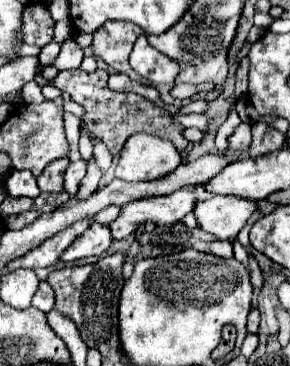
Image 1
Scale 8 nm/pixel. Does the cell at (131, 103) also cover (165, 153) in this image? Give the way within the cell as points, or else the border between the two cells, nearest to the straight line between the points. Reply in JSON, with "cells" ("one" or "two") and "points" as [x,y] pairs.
{"cells":"two","points":[[119,158],[126,140],[132,134],[137,133],[153,134],[158,136],[158,138],[169,140],[181,153]]}

